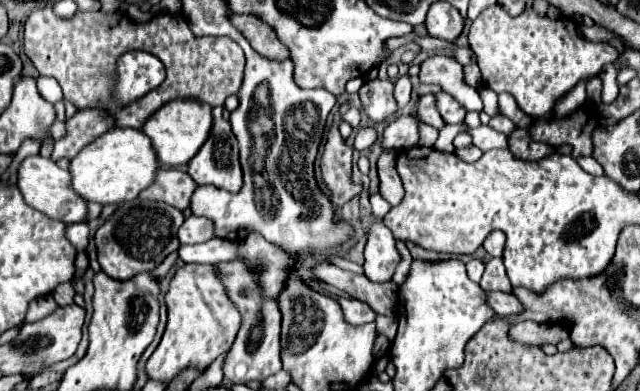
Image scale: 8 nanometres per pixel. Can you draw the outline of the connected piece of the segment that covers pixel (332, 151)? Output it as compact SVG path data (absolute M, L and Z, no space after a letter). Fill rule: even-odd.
M336 115L328 131L328 139L322 153L322 179L328 185L330 201L336 213L342 209L344 203L348 203L363 189L361 184L352 183L352 153L354 151L342 139L338 131L340 123L342 123L342 117Z

